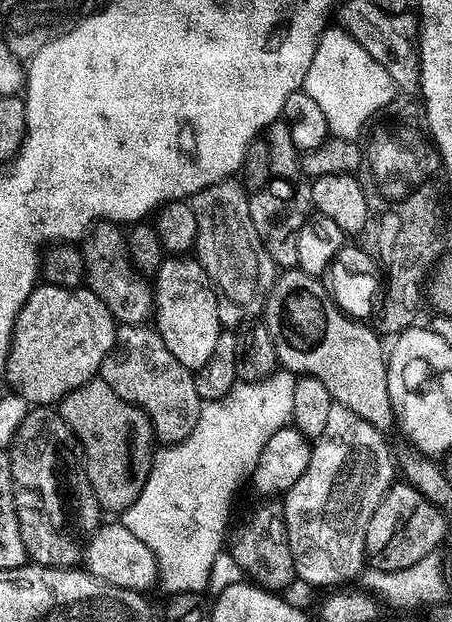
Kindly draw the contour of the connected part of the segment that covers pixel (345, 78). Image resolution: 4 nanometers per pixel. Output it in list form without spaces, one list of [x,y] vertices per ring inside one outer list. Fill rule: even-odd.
[[[339,27],[326,28],[318,37],[311,67],[307,67],[303,90],[315,99],[323,111],[330,134],[348,141],[357,141],[364,134],[365,126],[399,93],[391,75],[387,75],[387,71],[383,71],[383,67],[375,63],[375,59],[371,59],[371,55],[367,55],[359,43],[355,43],[355,39],[351,39]]]

